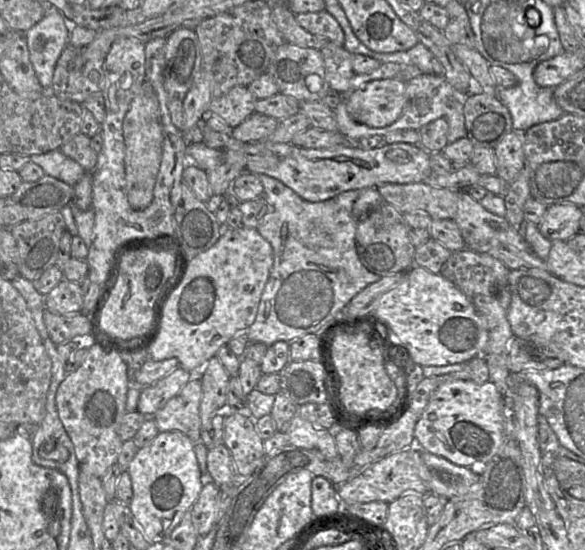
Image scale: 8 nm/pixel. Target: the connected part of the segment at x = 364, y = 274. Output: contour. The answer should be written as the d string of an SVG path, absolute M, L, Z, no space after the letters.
M265 174L256 175L264 187L262 198L273 206L273 211L263 219L257 231L271 244L274 260L261 295L256 319L246 329L246 336L249 342L271 346L277 341L290 342L307 334L322 332L354 296L381 277L363 266L356 251L358 220L353 216L352 209L360 191L346 191L326 201L310 202L278 179Z

